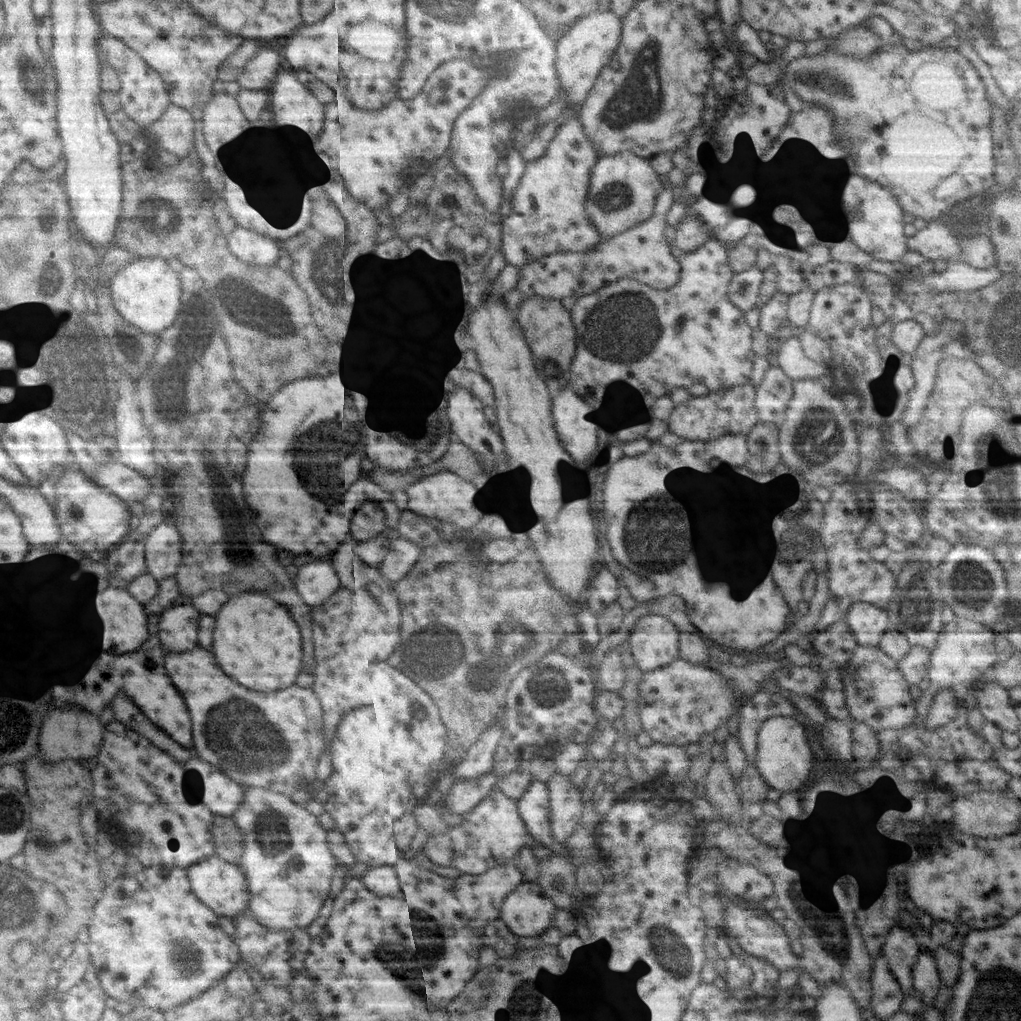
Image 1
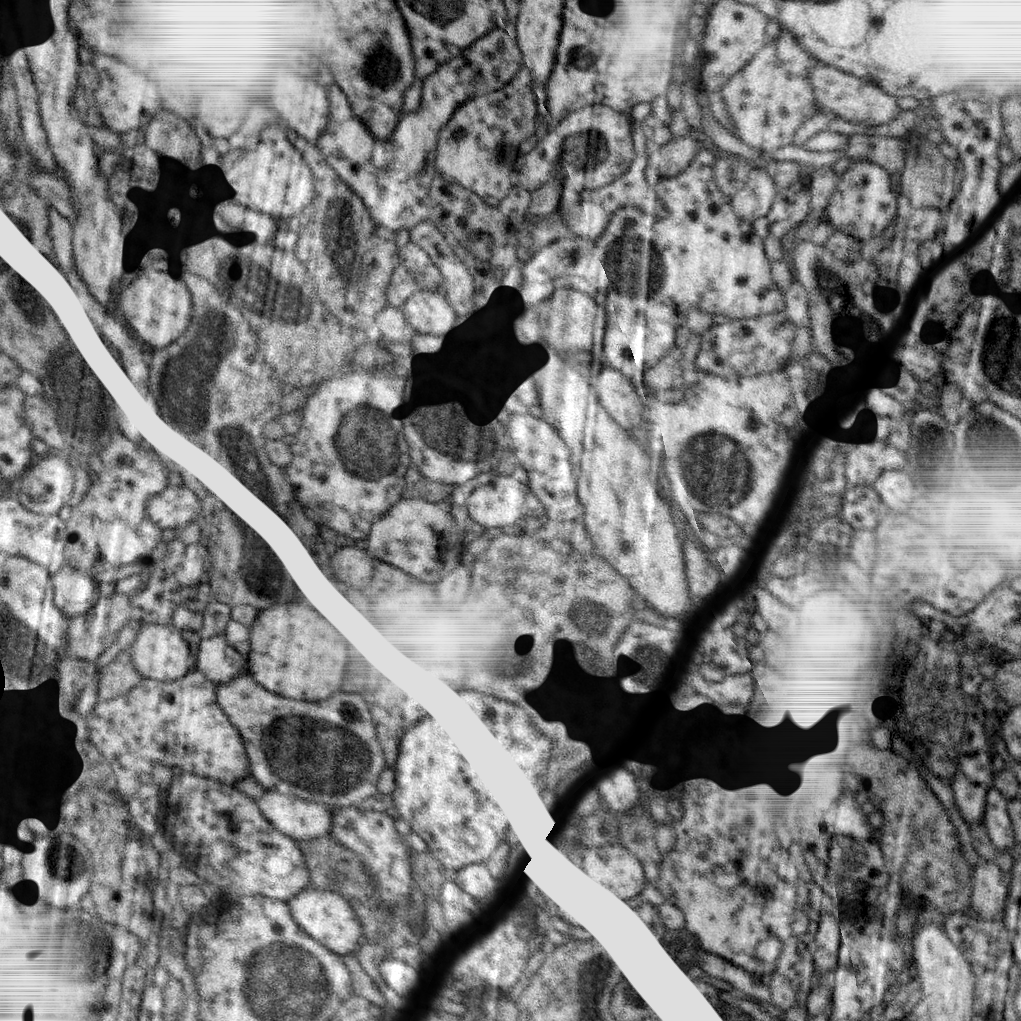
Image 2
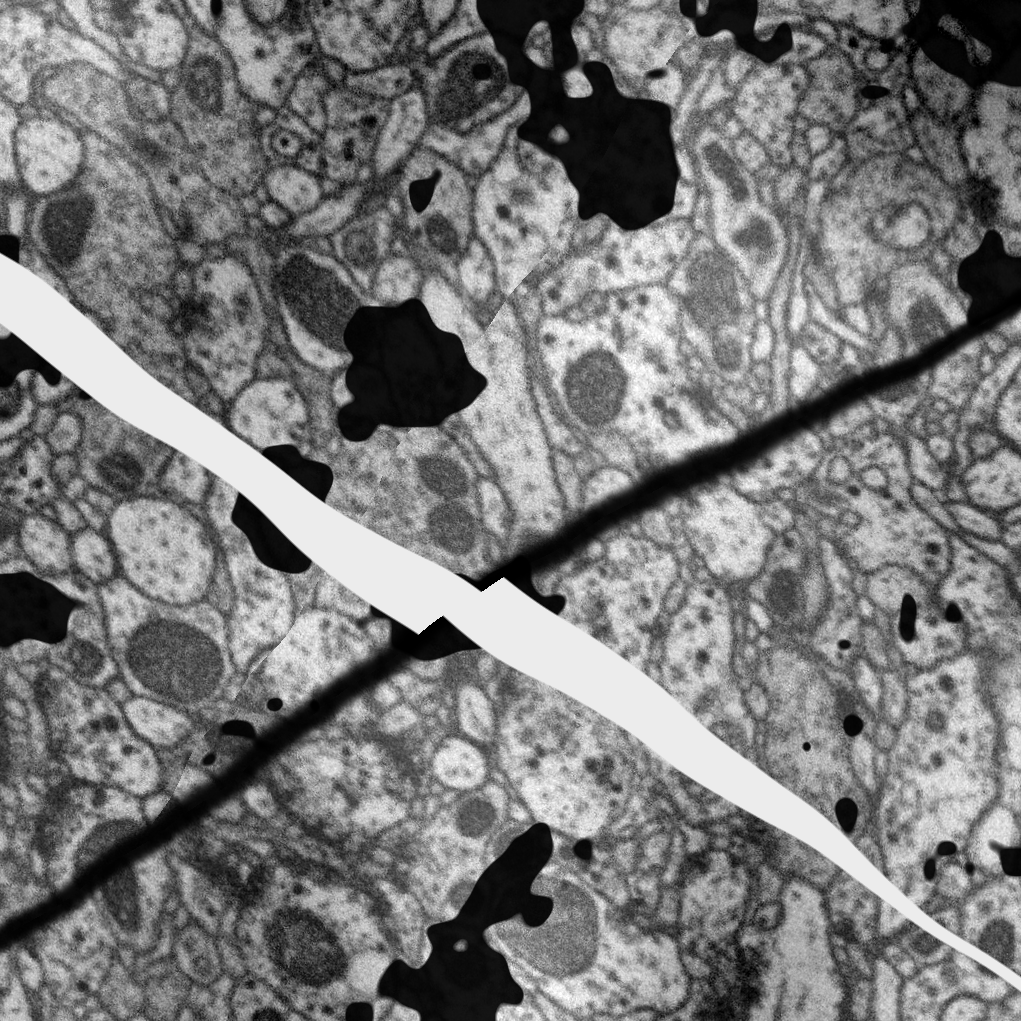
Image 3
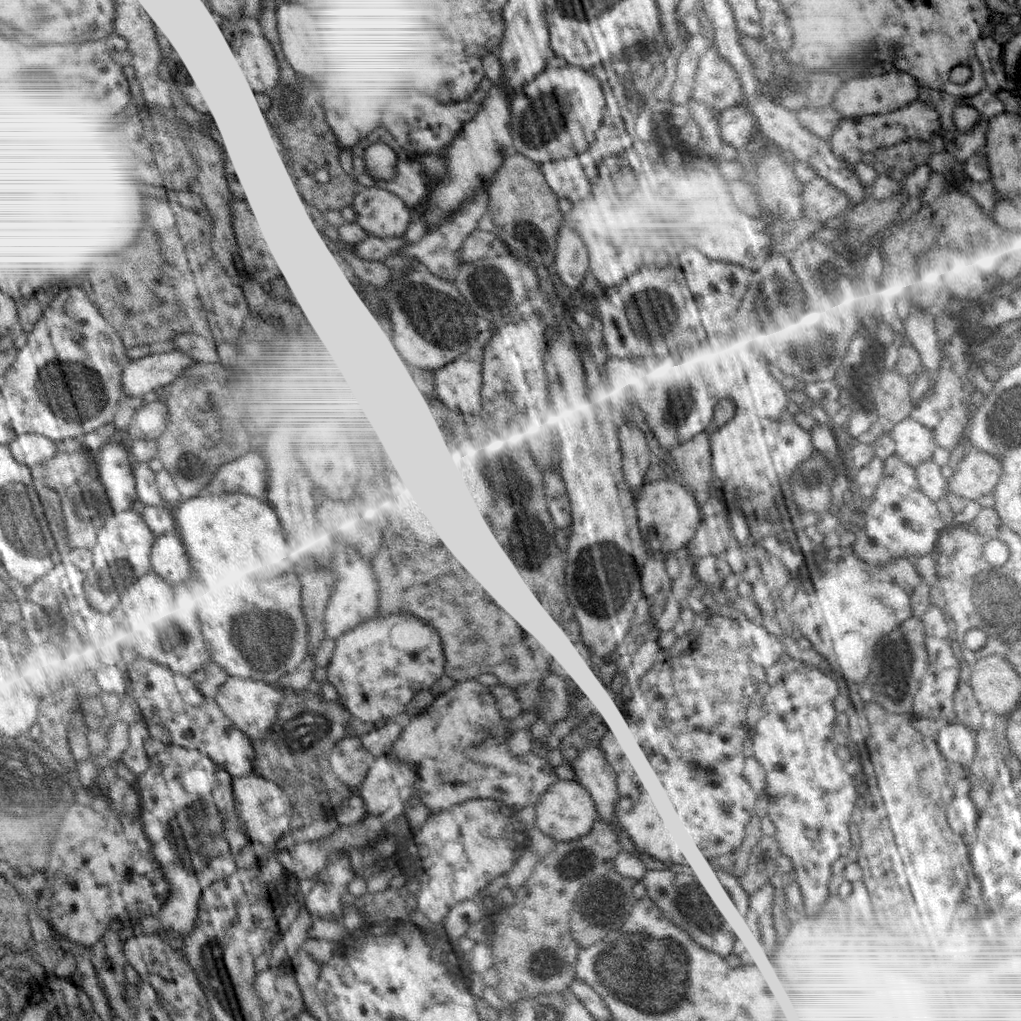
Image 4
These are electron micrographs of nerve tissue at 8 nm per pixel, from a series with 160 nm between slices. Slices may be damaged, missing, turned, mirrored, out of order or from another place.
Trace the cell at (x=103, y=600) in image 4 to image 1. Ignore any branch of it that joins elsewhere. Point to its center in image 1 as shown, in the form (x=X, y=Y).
(x=114, y=622)

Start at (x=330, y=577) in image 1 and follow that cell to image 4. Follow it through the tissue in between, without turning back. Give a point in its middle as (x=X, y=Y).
(x=248, y=476)

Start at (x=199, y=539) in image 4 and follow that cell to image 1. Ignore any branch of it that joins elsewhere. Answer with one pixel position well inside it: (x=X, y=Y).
(x=257, y=643)

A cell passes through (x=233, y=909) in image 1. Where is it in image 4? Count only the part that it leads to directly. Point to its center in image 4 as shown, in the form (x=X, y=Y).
(x=264, y=813)

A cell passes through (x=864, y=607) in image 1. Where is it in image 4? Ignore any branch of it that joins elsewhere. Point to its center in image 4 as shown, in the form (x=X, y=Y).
(x=915, y=445)

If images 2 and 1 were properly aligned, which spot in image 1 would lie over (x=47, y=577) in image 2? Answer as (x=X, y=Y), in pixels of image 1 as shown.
(x=28, y=536)

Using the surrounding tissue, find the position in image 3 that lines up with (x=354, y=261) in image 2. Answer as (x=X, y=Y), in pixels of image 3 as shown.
(x=229, y=122)

